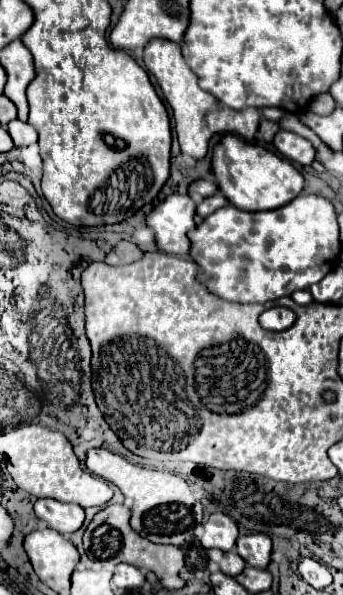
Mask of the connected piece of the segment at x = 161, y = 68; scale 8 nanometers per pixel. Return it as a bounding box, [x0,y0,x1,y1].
[143,38,261,160]

